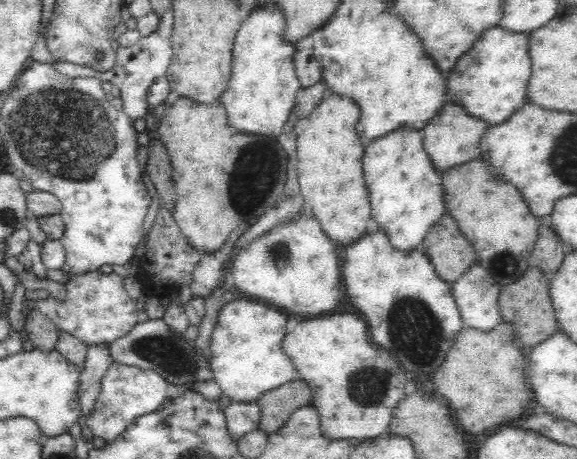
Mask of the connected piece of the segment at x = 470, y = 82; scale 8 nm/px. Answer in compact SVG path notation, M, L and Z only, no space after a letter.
M496 26L485 30L445 74L446 100L459 106L469 117L486 126L506 121L525 98L530 64L526 51L527 34L513 34Z

